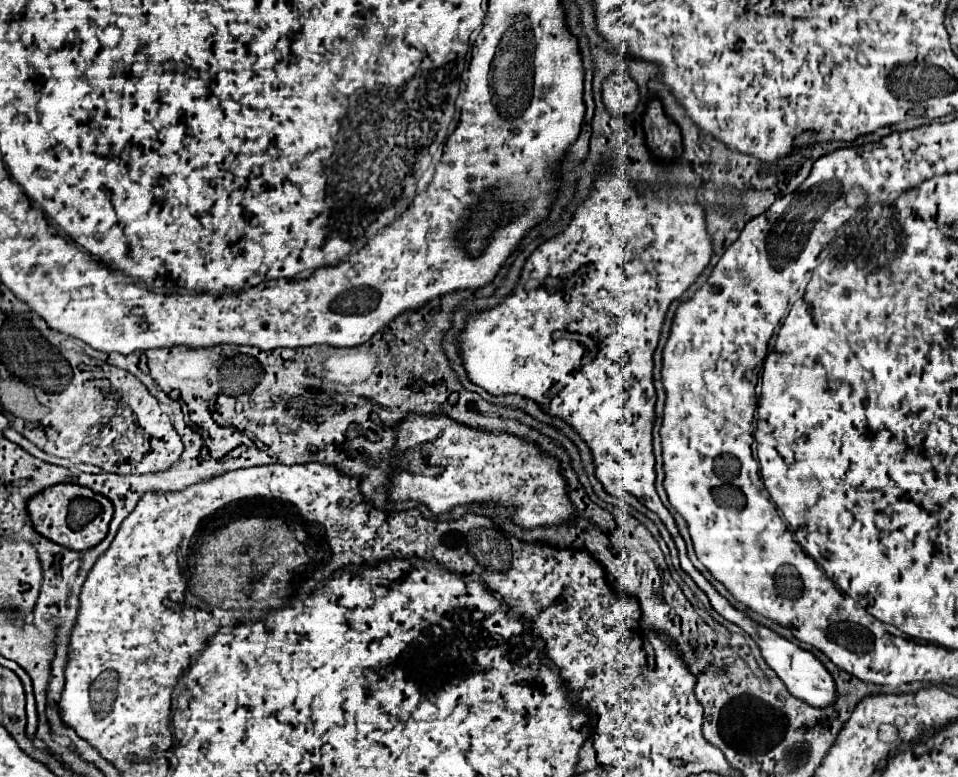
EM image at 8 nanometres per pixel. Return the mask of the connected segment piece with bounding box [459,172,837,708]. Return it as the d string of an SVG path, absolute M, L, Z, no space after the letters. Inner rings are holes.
M615 172L615 174L599 174L597 180L595 180L595 190L593 190L591 196L583 202L583 206L577 208L577 212L575 212L571 224L565 228L565 232L559 234L557 238L553 238L553 240L541 244L541 246L529 256L529 260L527 260L527 264L525 264L525 268L523 268L523 272L521 272L521 280L519 280L519 284L517 284L515 292L513 292L503 304L495 306L493 310L481 312L481 314L471 316L471 318L467 320L467 326L465 326L465 330L463 330L461 338L459 338L459 340L461 340L463 364L465 364L465 368L467 368L469 380L471 380L473 384L485 388L487 392L491 392L491 394L521 394L521 396L525 396L525 398L531 398L531 400L535 400L535 402L541 402L543 408L545 408L551 416L561 416L567 424L571 424L571 426L583 436L583 440L589 444L591 454L593 454L593 462L595 462L595 474L597 474L597 478L599 478L599 482L603 484L606 492L621 499L629 492L629 494L633 494L635 498L639 498L651 512L655 512L655 514L661 518L661 522L667 526L667 530L669 530L669 534L673 536L673 540L677 540L677 550L679 550L681 568L683 568L683 570L695 580L695 584L707 594L711 606L713 606L725 620L735 622L735 624L737 624L739 628L743 628L751 638L755 638L757 646L761 648L761 654L763 654L765 662L775 670L775 674L783 680L783 684L787 686L787 690L789 690L795 698L799 698L799 700L803 700L803 702L807 702L807 704L811 704L811 706L815 706L815 708L827 708L827 706L835 704L835 698L837 698L835 694L837 694L837 692L835 692L833 678L831 678L831 674L825 670L825 666L823 666L811 652L801 650L799 646L795 646L793 642L781 638L781 636L775 634L773 630L769 630L769 628L765 628L765 626L753 622L749 616L745 616L745 612L733 608L733 606L731 606L731 604L729 604L729 602L727 602L727 600L725 600L711 584L709 584L709 580L705 580L705 576L691 564L691 560L689 560L689 556L687 556L687 550L685 550L685 546L683 546L683 542L681 542L683 538L681 538L681 534L677 532L675 520L673 520L673 516L669 514L669 510L661 504L661 500L659 500L659 496L657 496L657 490L653 488L653 482L655 482L655 458L653 458L653 446L651 446L651 428L653 428L653 420L655 420L653 352L655 352L655 348L657 348L657 342L659 342L659 336L661 336L661 326L663 326L663 322L665 322L665 316L667 316L667 310L669 310L671 302L677 300L677 298L681 298L681 296L691 288L691 284L699 278L699 274L701 274L701 272L705 270L705 266L709 264L711 254L713 254L713 252L711 252L711 238L709 238L707 230L705 230L703 206L699 206L699 202L697 202L697 198L695 198L695 192L693 192L693 190L683 190L683 192L681 192L681 190L675 190L675 192L651 192L651 190L645 190L645 192L637 192L637 190L631 186L627 174L621 174L621 172ZM559 330L561 330L561 332L579 332L579 334L585 334L585 336L597 340L597 344L599 344L599 346L597 346L597 352L593 352L591 356L587 356L587 346L585 346L583 342L569 340L569 338L559 338Z

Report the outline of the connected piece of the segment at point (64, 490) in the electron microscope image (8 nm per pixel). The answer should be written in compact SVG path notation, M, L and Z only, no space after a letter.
M57 484L43 490L29 502L29 516L39 534L69 550L83 552L97 546L105 538L113 518L113 504L109 498L93 492L91 488L79 484Z

